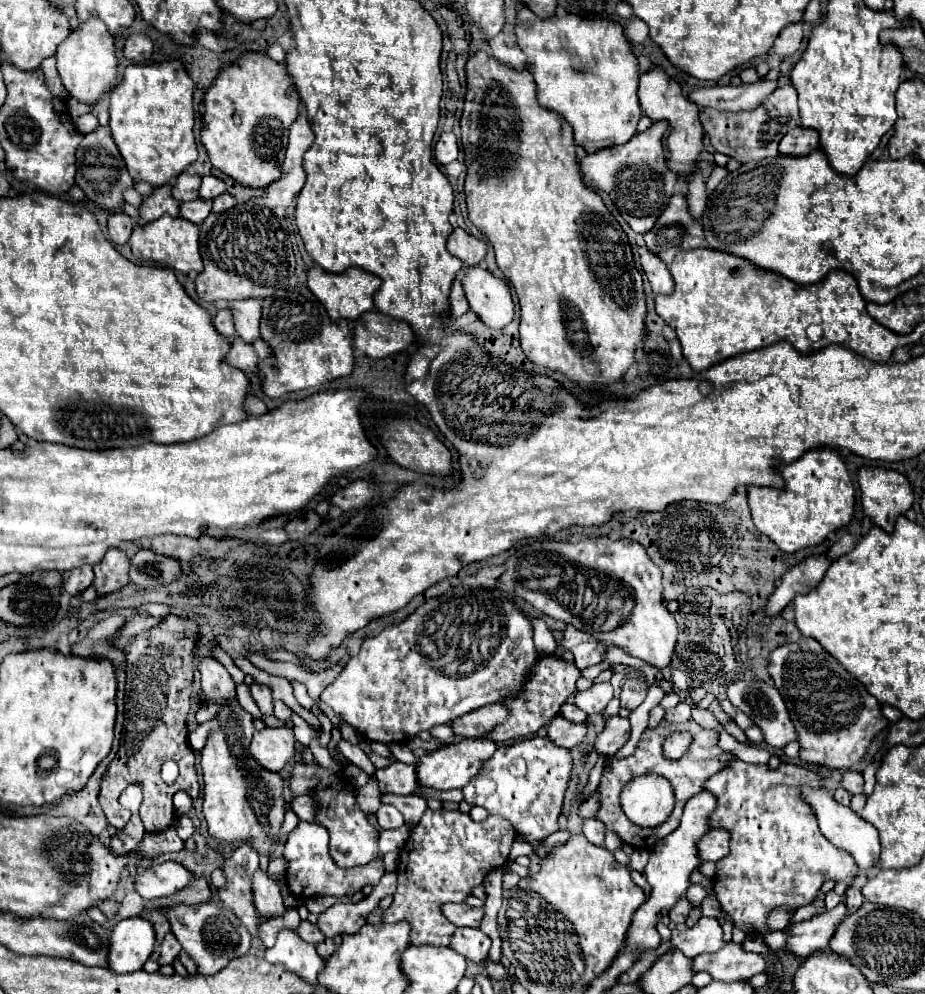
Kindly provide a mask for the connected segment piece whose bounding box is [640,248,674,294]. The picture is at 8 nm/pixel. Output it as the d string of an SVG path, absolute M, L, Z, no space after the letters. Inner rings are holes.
M642 248L640 262L642 262L642 270L648 276L648 282L654 294L670 294L674 290L674 280L668 272L668 266L660 262L660 258L656 258L654 254L648 254L648 250Z

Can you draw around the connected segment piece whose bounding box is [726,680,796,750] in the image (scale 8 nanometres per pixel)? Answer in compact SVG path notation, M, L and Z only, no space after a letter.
M740 680L740 682L734 682L726 688L726 694L728 694L728 700L740 710L744 712L760 730L762 730L762 736L764 736L764 742L770 744L772 748L784 748L788 742L796 740L796 730L792 726L792 720L788 718L788 710L784 706L784 700L780 698L778 690L768 684L768 682L762 682L762 680Z

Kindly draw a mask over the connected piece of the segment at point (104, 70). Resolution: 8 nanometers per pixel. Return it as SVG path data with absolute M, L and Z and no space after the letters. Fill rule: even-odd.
M88 18L86 22L80 22L70 32L70 36L58 46L56 60L58 60L58 72L62 76L64 88L76 100L82 102L100 100L102 94L110 92L116 86L118 60L114 56L114 36L110 34L110 30L104 26L100 18Z

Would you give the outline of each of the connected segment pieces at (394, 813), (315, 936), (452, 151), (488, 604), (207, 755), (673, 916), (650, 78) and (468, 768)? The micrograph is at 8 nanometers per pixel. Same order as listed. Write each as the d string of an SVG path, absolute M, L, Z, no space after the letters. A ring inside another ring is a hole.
M382 804L380 810L376 812L376 818L378 818L378 824L382 830L388 830L388 828L400 828L404 824L404 816L400 810L396 810L394 806L388 806L388 804Z
M302 920L300 926L296 928L296 932L298 932L304 940L308 940L310 944L316 944L316 942L322 942L322 940L324 940L324 934L318 932L318 926L316 926L316 924L310 924L308 920Z
M444 132L434 146L434 158L438 164L446 166L458 158L458 144L454 132Z
M454 588L446 596L426 600L404 622L364 640L360 654L350 658L340 676L322 692L320 700L324 700L370 742L404 742L422 730L448 724L476 708L500 702L504 696L518 694L536 660L538 652L532 642L532 620L522 614L508 592L500 588ZM438 608L440 628L432 622ZM484 620L492 620L494 628L480 628L480 622Z
M232 700L230 704L224 704L216 716L220 722L220 728L208 732L206 746L200 754L200 766L202 766L202 778L204 778L204 818L208 822L208 832L212 838L222 842L248 842L258 852L270 852L278 844L278 832L284 820L284 780L280 774L268 772L256 762L252 762L248 754L248 746L254 734L252 716L238 704L238 700Z
M682 896L674 906L672 906L672 910L668 910L668 916L670 916L670 920L674 922L674 924L684 924L686 922L686 916L688 916L688 912L690 912L690 902Z
M652 68L650 72L640 76L640 88L638 88L638 98L640 98L640 108L642 112L652 120L668 122L668 132L664 134L664 154L668 160L668 166L674 174L680 176L690 176L696 170L698 156L702 152L702 126L700 126L700 114L698 106L690 102L686 96L682 96L682 88L678 82L670 80L664 70Z
M466 738L458 744L444 746L440 750L428 752L426 756L418 758L416 762L416 778L420 788L430 788L430 790L454 790L454 788L464 788L476 774L480 772L480 766L492 756L496 750L496 744L486 738Z

